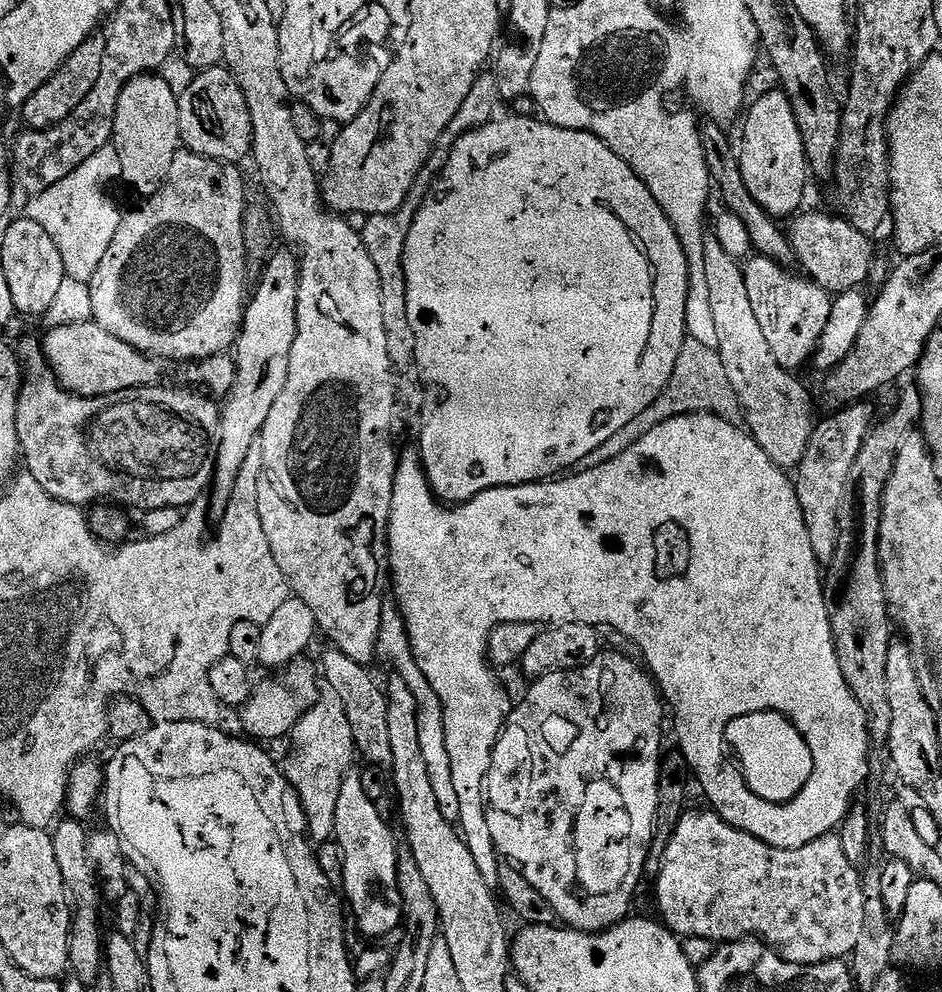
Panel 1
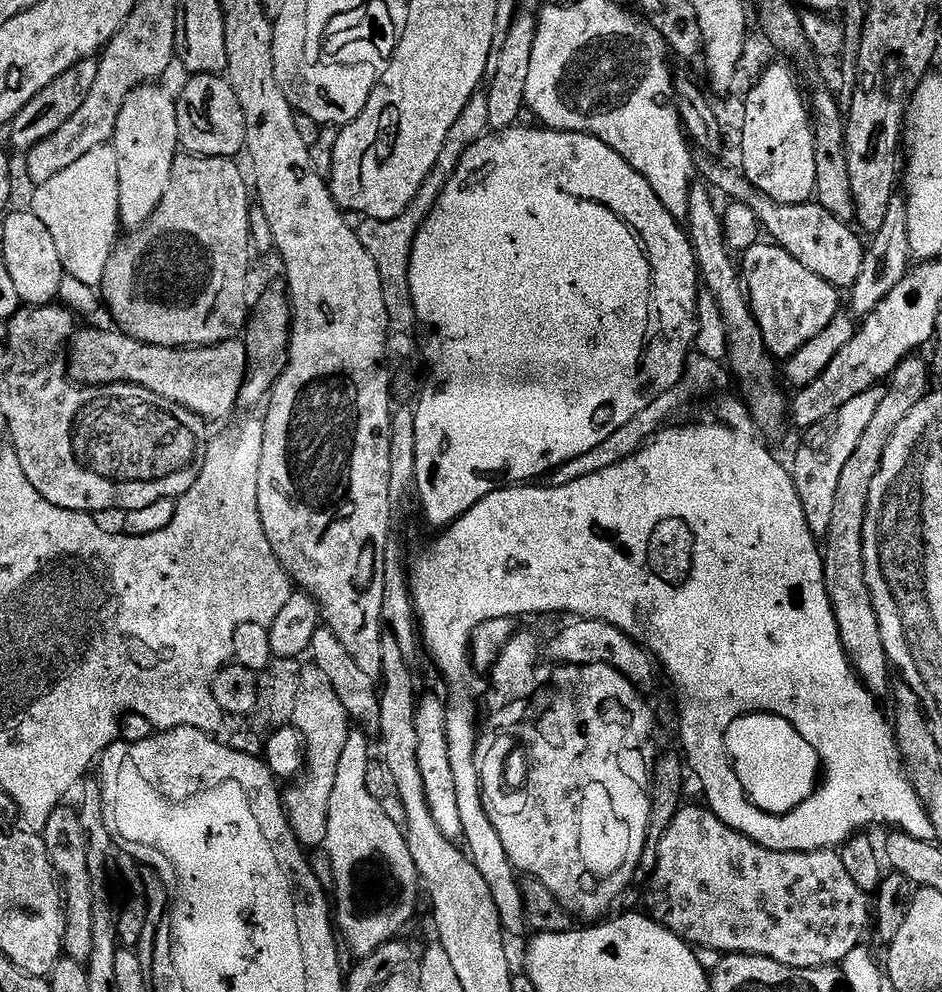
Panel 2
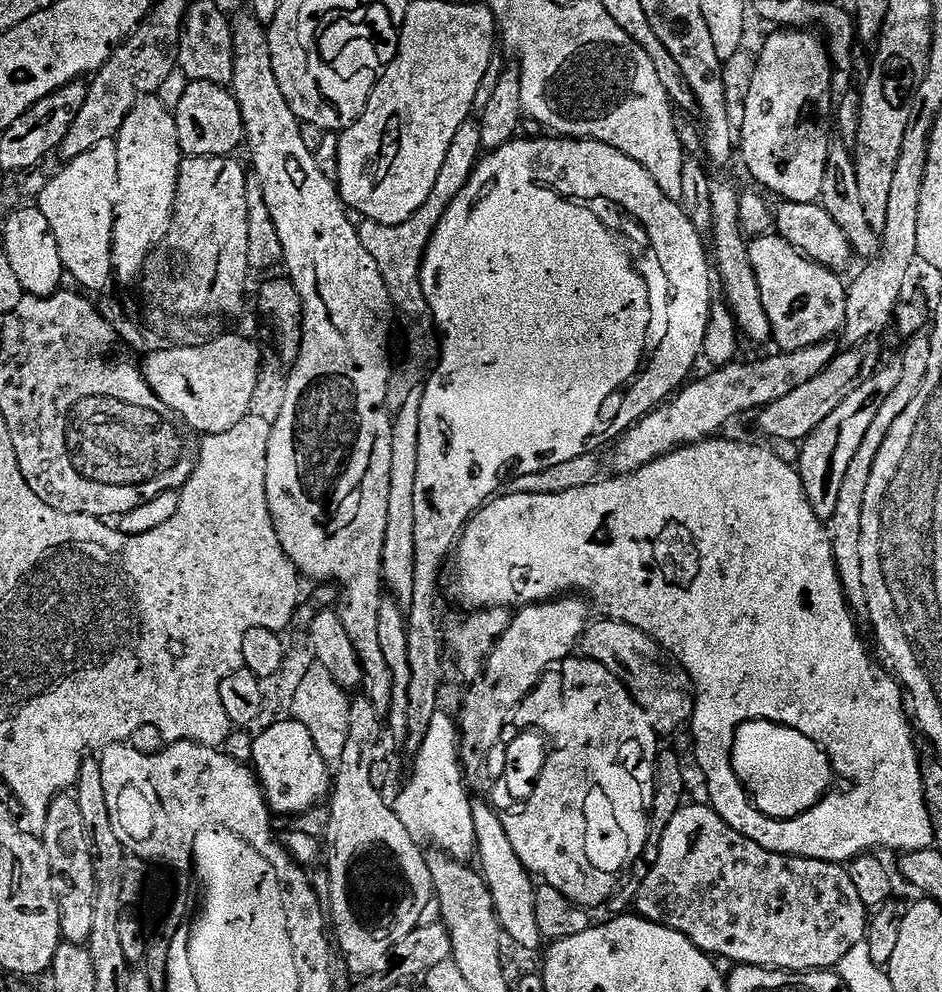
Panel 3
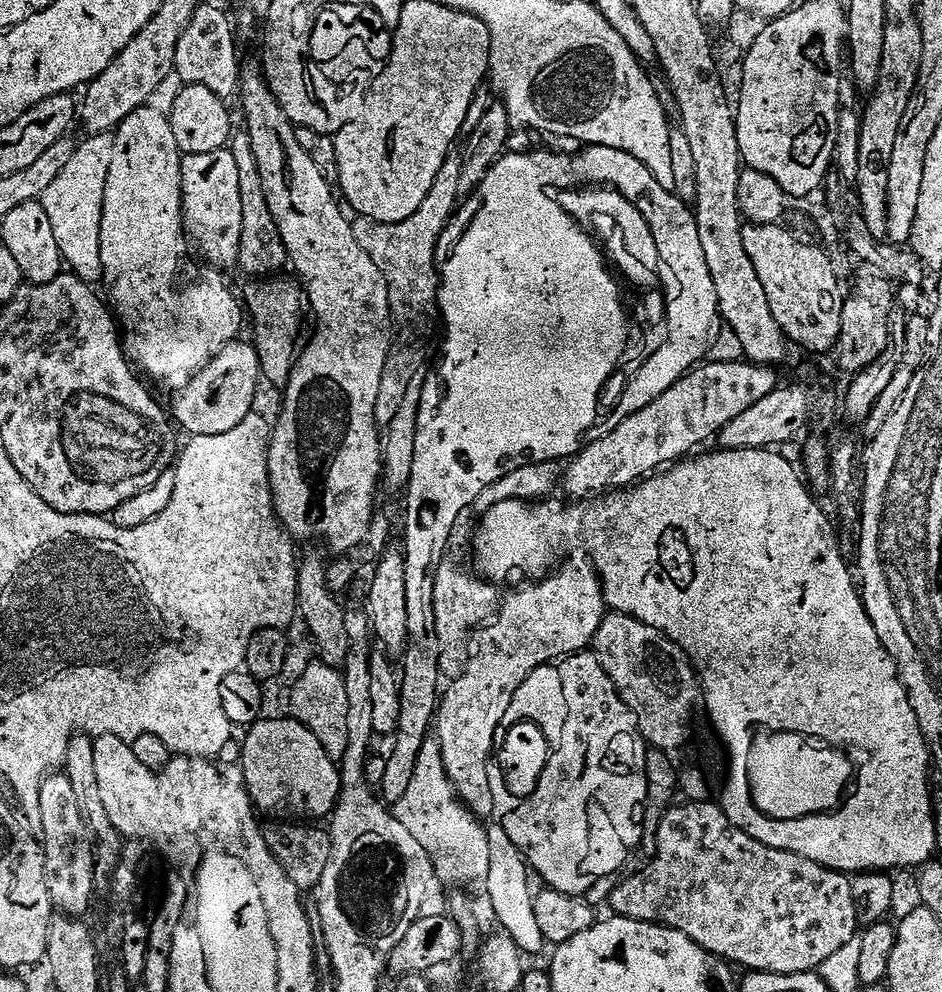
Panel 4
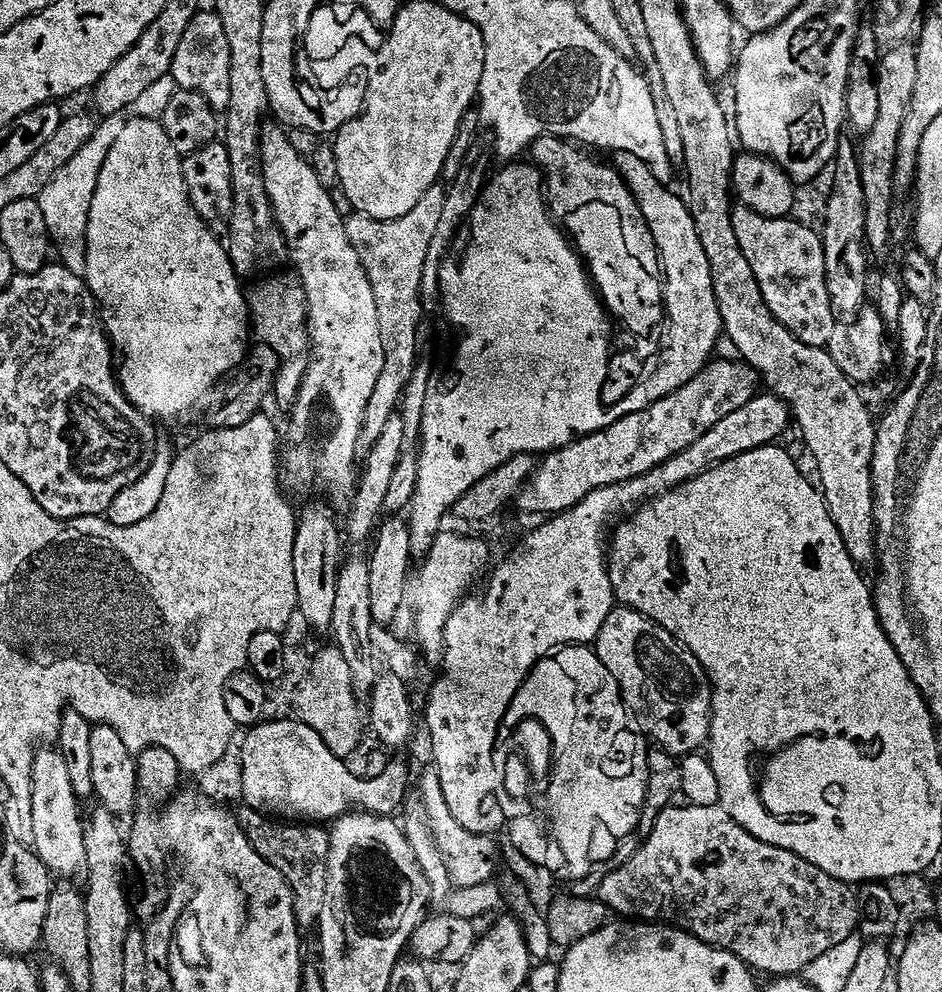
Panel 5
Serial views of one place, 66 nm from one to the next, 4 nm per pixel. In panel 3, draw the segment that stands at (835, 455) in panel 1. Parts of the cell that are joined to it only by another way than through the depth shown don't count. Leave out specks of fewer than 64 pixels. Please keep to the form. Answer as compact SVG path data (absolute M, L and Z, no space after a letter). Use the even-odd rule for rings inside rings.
M888 355L882 362L883 368L861 379L853 391L814 431L801 441L799 462L796 465L803 493L806 494L814 514L822 521L832 519L834 509L838 506L838 495L842 481L855 451L862 444L863 435L874 422L883 400L895 389L902 378L902 362L899 355Z

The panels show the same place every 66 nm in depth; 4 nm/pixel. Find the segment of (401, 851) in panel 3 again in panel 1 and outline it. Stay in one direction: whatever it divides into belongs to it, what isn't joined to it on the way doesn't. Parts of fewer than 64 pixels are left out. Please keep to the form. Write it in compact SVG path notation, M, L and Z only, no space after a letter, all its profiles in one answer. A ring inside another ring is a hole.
M350 774L342 782L336 811L334 844L340 851L344 867L342 896L364 936L388 936L401 927L404 919L402 890L398 890L398 862L402 855L396 849L396 836L379 812L377 801L362 790L359 774Z

